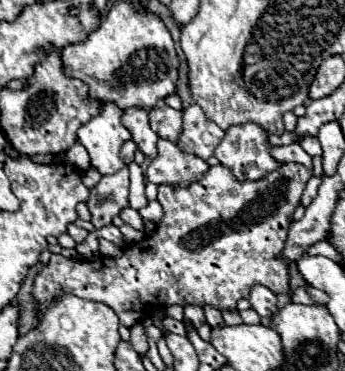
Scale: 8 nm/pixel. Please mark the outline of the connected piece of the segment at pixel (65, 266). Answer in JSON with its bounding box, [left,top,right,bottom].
[34,163,312,327]

